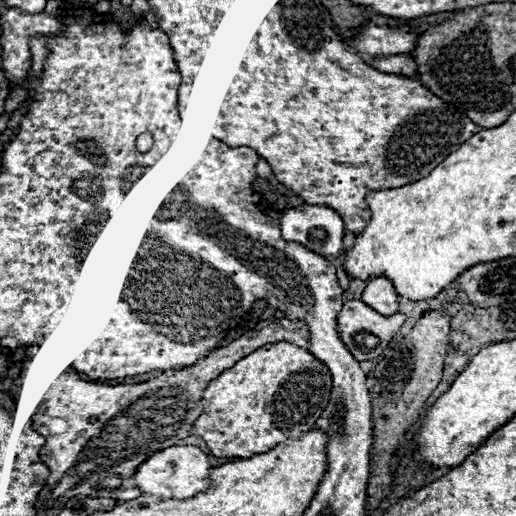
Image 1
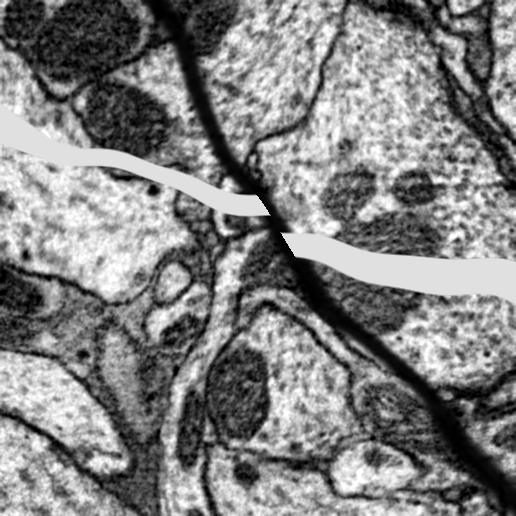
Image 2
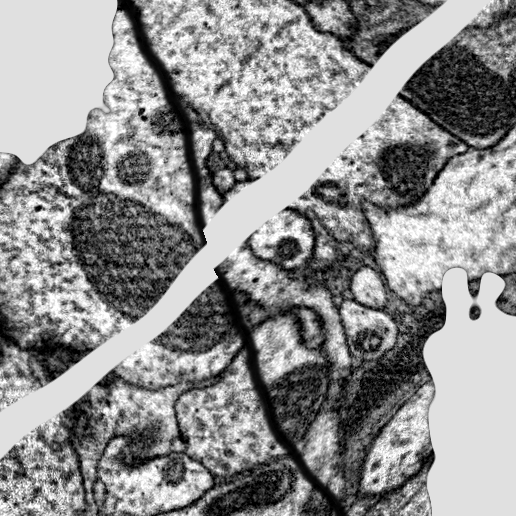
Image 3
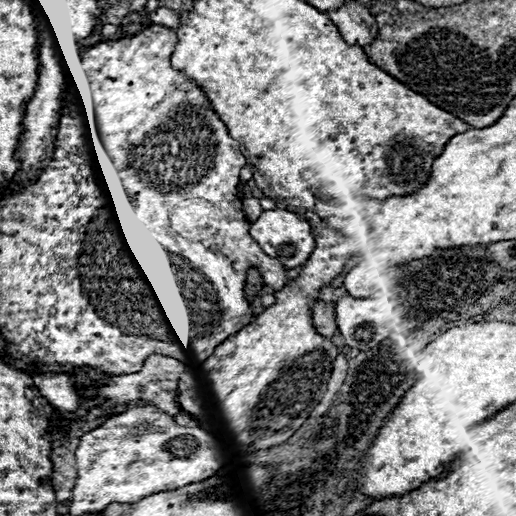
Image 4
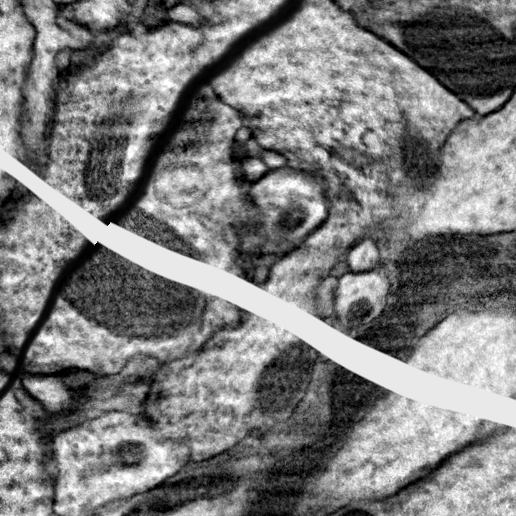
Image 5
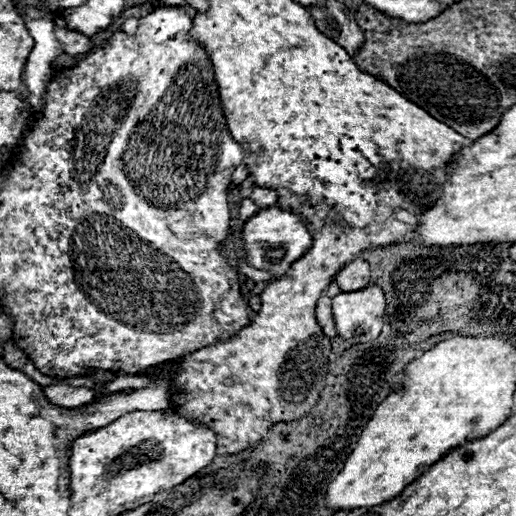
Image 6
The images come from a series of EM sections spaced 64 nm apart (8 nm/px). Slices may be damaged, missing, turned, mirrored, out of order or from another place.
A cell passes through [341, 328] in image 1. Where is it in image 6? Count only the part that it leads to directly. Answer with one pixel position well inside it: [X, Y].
[359, 317]

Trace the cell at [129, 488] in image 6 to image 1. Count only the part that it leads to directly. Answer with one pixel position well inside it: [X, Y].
[177, 474]

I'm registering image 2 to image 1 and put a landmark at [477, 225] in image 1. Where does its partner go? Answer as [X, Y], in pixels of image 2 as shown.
[57, 233]

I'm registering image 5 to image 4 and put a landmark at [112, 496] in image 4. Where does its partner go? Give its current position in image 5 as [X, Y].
[84, 498]

